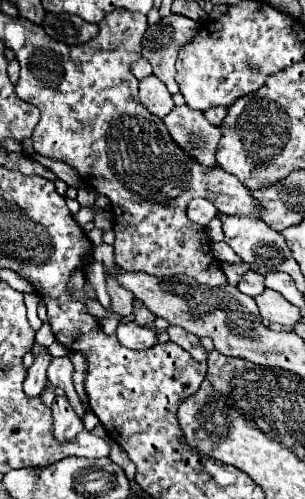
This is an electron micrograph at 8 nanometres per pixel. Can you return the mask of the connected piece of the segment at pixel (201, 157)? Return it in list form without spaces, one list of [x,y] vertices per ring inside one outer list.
[[[182,104],[182,106],[176,106],[168,116],[164,116],[162,122],[166,124],[172,140],[190,158],[194,158],[206,168],[216,166],[214,154],[218,150],[222,132],[218,126],[210,126],[210,122],[204,118],[202,112]]]

